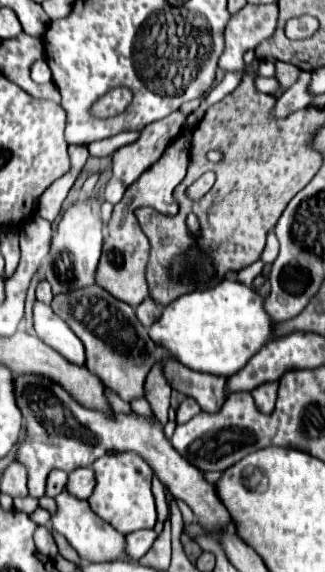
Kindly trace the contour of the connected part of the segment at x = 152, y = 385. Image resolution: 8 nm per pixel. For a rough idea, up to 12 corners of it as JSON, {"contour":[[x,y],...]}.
{"contour":[[158,363],[144,381],[144,397],[162,427],[168,421],[170,385]]}

